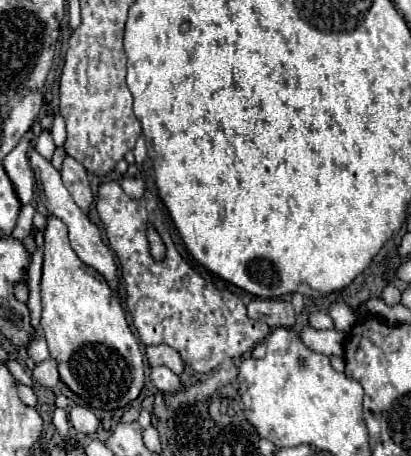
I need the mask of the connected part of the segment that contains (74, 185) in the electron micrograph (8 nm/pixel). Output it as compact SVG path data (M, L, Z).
M66 157L60 169L60 175L64 177L64 185L68 189L68 193L72 195L72 199L76 201L76 205L88 215L94 203L94 193L90 189L88 183L88 173L86 169L72 157Z

